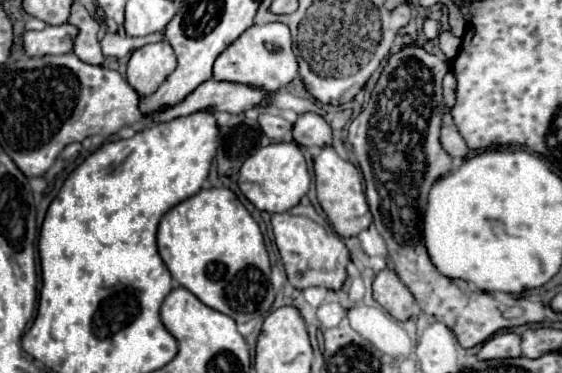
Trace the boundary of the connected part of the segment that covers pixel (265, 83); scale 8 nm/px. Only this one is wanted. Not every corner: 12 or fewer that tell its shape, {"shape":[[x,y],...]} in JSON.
{"shape":[[251,25],[213,79],[269,93],[297,77],[287,25]]}

